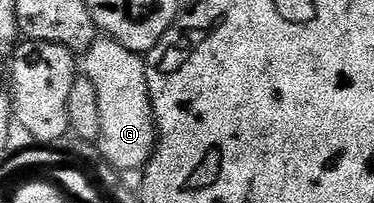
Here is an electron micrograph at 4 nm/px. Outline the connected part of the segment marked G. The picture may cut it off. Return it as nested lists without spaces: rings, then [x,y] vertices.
[[[99,38],[88,52],[82,53],[81,72],[93,82],[97,98],[101,98],[101,134],[97,147],[102,159],[119,172],[146,168],[155,150],[157,133],[144,57],[125,50],[116,40]]]

